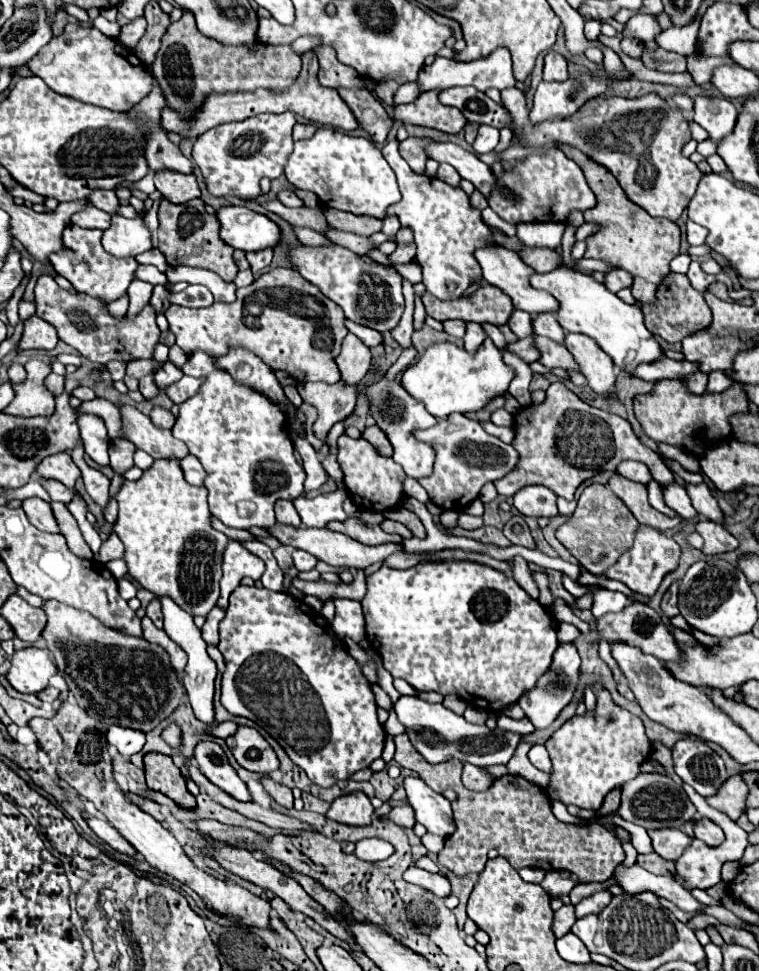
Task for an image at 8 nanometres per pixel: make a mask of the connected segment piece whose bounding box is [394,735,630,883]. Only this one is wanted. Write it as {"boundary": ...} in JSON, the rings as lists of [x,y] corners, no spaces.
{"boundary":[[[396,735],[394,745],[394,761],[400,767],[418,773],[420,779],[436,791],[454,789],[458,795],[458,799],[452,801],[456,833],[446,839],[444,849],[438,853],[438,863],[448,867],[456,875],[480,873],[488,861],[486,855],[490,849],[496,849],[502,857],[509,860],[514,869],[536,867],[544,871],[568,871],[578,875],[582,883],[608,881],[616,863],[624,861],[620,839],[630,839],[630,835],[622,827],[612,833],[598,823],[568,825],[558,821],[550,809],[548,793],[542,787],[526,781],[524,777],[504,775],[496,779],[486,791],[470,791],[462,785],[463,764],[457,759],[432,765],[412,747],[408,735]]]}

